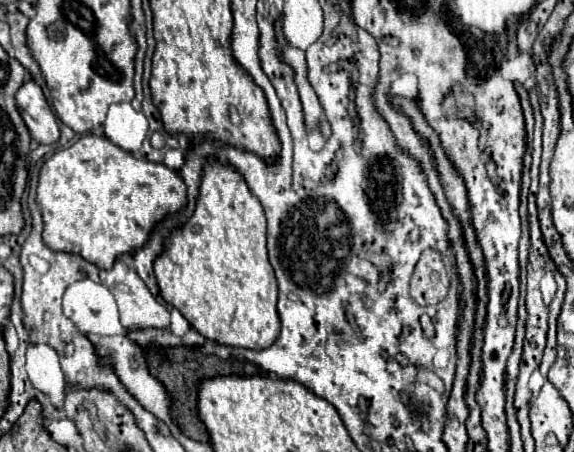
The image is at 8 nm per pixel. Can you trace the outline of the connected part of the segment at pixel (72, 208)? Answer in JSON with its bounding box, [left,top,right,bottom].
[37,135,187,269]

